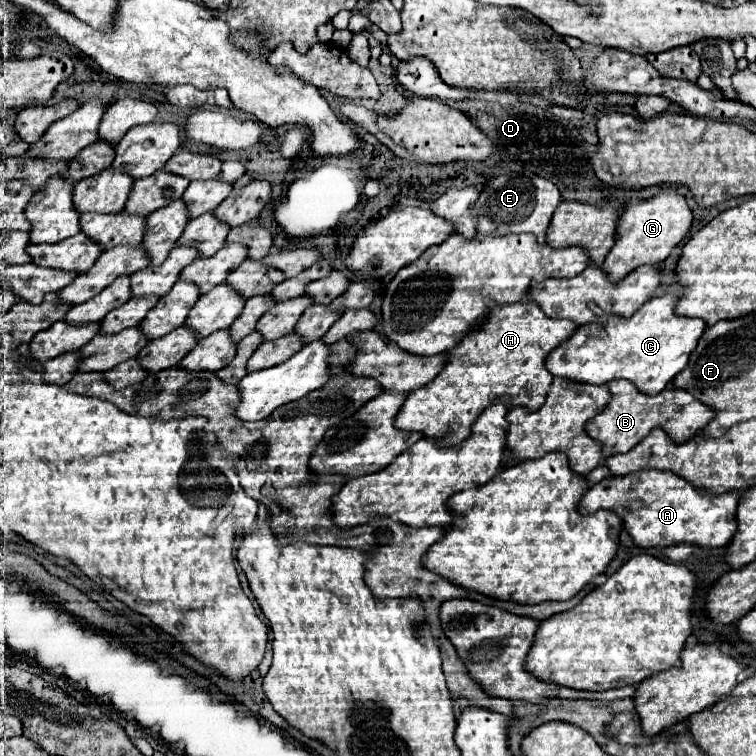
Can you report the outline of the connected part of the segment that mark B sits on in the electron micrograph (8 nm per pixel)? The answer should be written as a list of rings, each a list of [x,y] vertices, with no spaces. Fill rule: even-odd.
[[[627,379],[611,381],[607,383],[607,389],[611,391],[613,399],[601,413],[597,413],[587,423],[587,433],[603,445],[605,457],[611,457],[615,453],[627,453],[627,449],[635,447],[655,427],[667,429],[667,433],[671,433],[671,439],[675,441],[685,441],[685,437],[697,435],[715,417],[715,409],[697,401],[685,389],[667,387],[657,395],[645,395]]]

